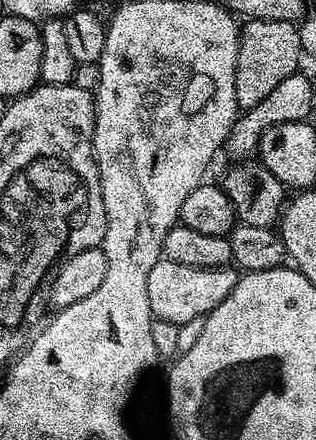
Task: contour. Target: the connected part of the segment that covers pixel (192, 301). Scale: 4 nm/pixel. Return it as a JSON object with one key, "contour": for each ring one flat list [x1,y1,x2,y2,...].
{"contour":[[160,259,147,274,147,302,151,302,151,310,158,320,166,320,178,326,186,326,192,320,200,321,209,315,231,294,237,284,239,272,236,267,196,268,195,266,179,266,179,262]]}

